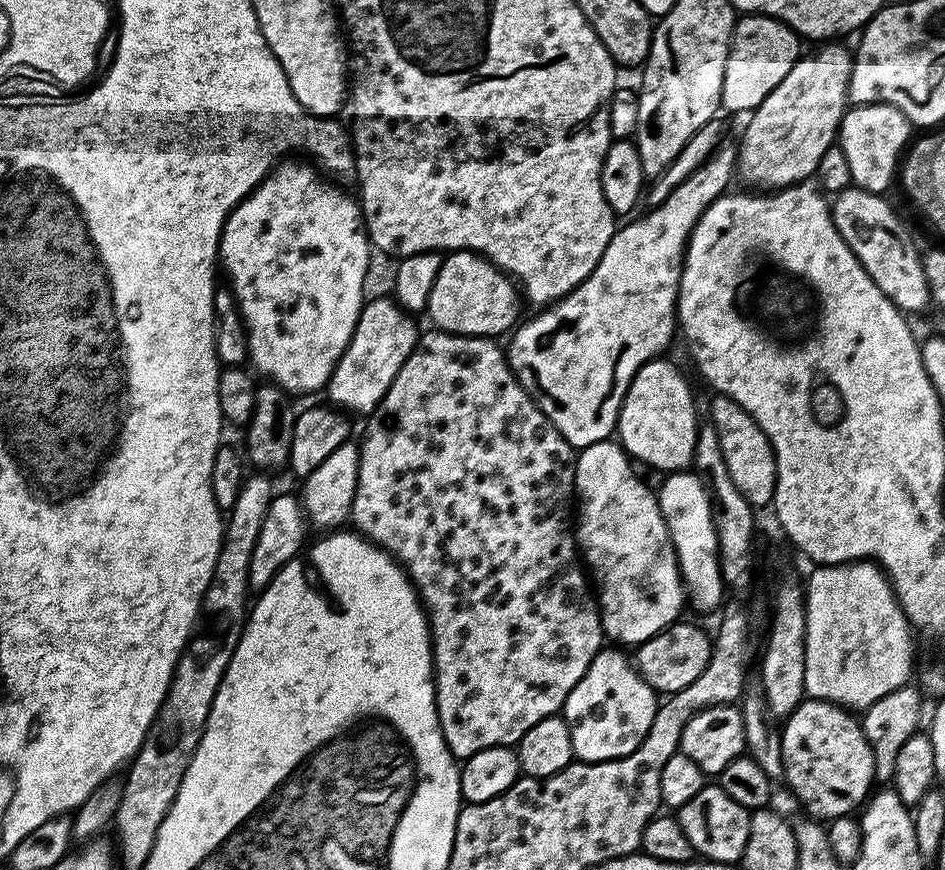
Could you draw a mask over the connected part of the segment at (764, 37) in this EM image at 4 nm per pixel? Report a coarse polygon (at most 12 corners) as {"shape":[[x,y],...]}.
{"shape":[[773,16],[732,27],[723,111],[751,114],[790,74],[801,37]]}

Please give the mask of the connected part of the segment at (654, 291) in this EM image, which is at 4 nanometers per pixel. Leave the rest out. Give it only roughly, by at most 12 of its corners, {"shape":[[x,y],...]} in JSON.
{"shape":[[717,148],[617,227],[508,365],[573,449],[609,439],[677,335],[694,226],[734,180]]}

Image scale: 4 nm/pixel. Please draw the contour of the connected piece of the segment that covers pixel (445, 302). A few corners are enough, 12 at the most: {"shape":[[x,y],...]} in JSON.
{"shape":[[449,252],[426,316],[441,332],[500,338],[521,319],[507,272]]}

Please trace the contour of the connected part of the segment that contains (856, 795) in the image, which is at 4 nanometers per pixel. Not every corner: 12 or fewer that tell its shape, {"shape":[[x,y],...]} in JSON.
{"shape":[[808,698],[782,724],[784,780],[825,821],[878,776],[851,711]]}

